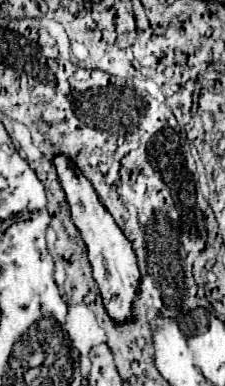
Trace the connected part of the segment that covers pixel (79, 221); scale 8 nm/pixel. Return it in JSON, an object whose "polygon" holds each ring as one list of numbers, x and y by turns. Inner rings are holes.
{"polygon":[[57,153,53,157,53,165,57,169,61,187,67,195,73,223,79,229,81,239,85,241,85,245,89,249,89,263,93,267,93,279,99,285,103,305,105,305,109,317,115,323,133,321,135,319,133,303,137,299,137,291,139,291,139,283,141,283,141,273,139,273,139,265,137,265,137,257,135,257,133,247,129,245,127,237,123,235,123,231,119,229,119,225,111,217,107,207,101,203,91,181,79,171,79,167,69,157,65,157,61,153]]}

